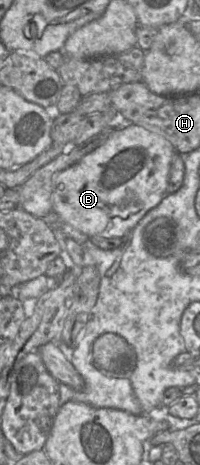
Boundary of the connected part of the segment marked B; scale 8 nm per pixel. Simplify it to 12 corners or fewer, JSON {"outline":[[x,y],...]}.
{"outline":[[131,123],[55,175],[53,214],[123,238],[167,195],[176,153]]}

